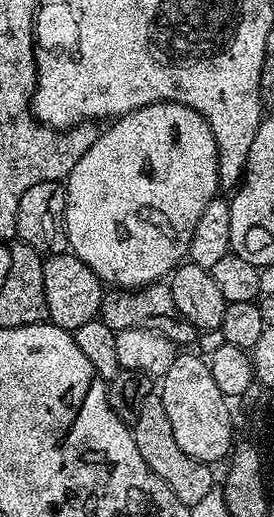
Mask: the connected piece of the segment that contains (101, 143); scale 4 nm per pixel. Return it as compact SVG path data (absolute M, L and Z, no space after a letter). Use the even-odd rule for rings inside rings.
M155 102L149 106L138 108L134 112L125 114L123 118L115 119L108 131L97 133L94 144L78 164L69 172L66 179L66 212L64 213L64 227L68 233L68 245L71 253L77 254L93 272L100 277L100 281L112 288L122 290L139 290L142 286L148 286L151 282L159 282L167 279L177 266L181 265L188 257L190 248L190 236L194 236L194 227L198 225L198 219L206 204L217 197L220 190L218 172L220 171L220 157L214 140L214 132L210 132L210 124L194 108L188 108L186 104L177 102Z

